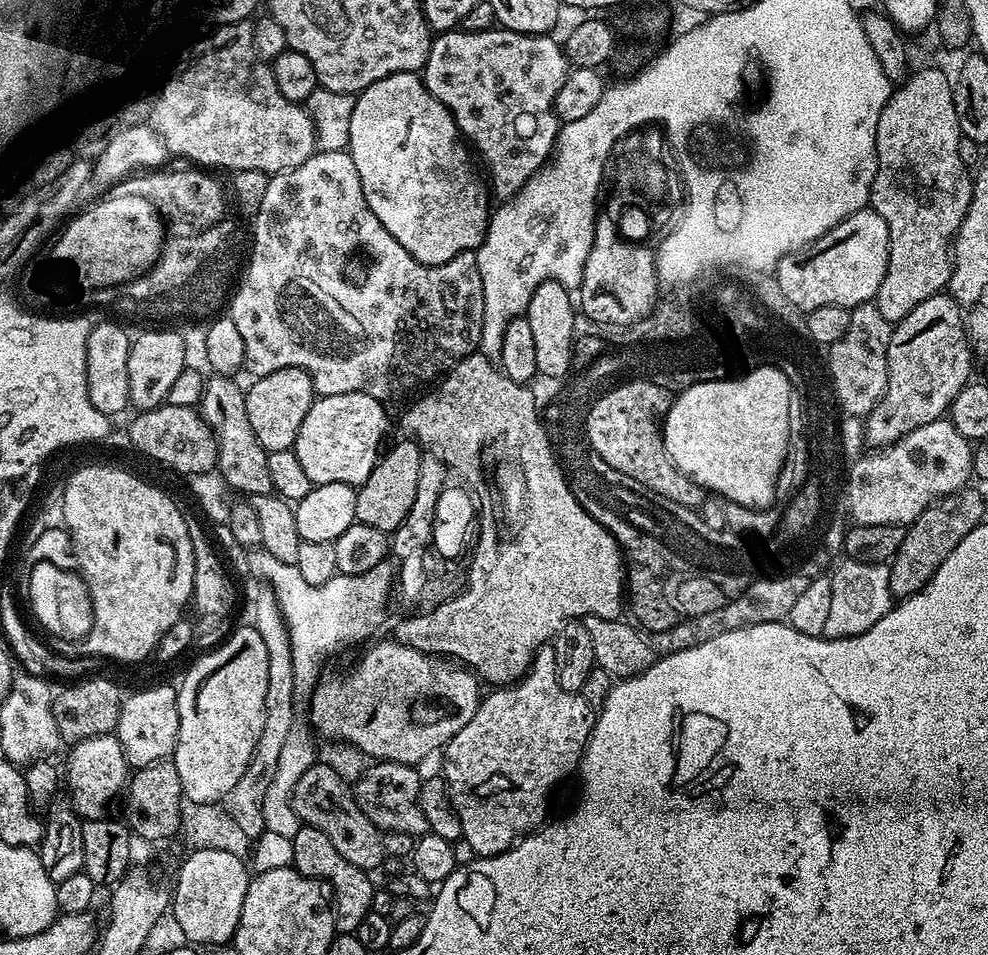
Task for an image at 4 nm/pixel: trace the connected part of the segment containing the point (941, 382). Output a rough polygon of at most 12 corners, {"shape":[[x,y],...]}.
{"shape":[[956,301],[895,321],[867,416],[892,444],[941,419],[969,383]]}

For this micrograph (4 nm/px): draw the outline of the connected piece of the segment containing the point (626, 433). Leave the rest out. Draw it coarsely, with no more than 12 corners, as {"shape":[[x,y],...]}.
{"shape":[[631,384],[598,401],[588,442],[644,490],[699,509],[706,489],[660,442],[671,387]]}

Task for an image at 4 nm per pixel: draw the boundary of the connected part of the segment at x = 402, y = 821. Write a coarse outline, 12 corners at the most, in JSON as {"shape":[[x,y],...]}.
{"shape":[[376,762],[354,780],[362,814],[381,833],[419,838],[420,776]]}

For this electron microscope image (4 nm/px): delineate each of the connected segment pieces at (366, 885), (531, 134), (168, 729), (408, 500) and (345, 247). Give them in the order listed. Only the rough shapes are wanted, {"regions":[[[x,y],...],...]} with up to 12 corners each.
{"regions":[[[322,830],[292,838],[292,867],[323,882],[337,933],[355,933],[372,910],[374,883]],[[499,26],[437,35],[425,86],[500,202],[549,163],[568,53]],[[177,689],[123,697],[114,735],[133,769],[167,761]],[[422,449],[381,455],[356,494],[357,521],[389,534],[414,506]],[[316,155],[230,303],[253,377],[411,397],[477,351],[475,255],[418,262]]]}

